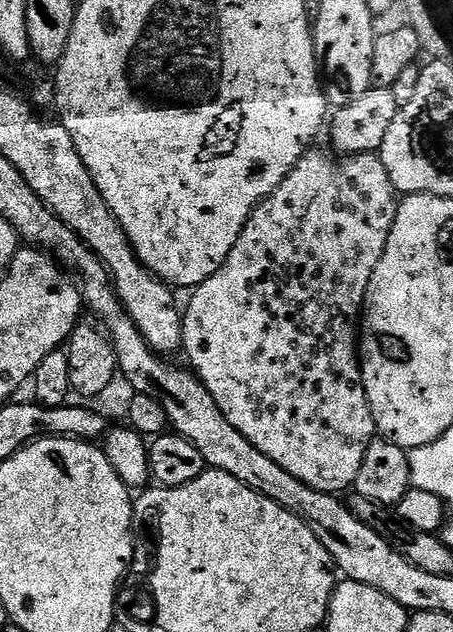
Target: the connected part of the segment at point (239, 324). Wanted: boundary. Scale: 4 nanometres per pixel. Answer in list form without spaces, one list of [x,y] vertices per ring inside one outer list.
[[[308,151],[307,154],[295,165],[295,170],[287,176],[281,183],[281,187],[277,187],[271,192],[264,201],[259,202],[259,206],[249,215],[249,219],[245,223],[245,227],[241,231],[241,235],[237,239],[237,243],[233,247],[233,251],[229,251],[229,255],[225,259],[225,263],[221,263],[221,267],[209,279],[205,279],[205,283],[196,285],[190,294],[191,302],[185,305],[182,310],[183,314],[183,341],[182,352],[187,352],[186,364],[190,366],[199,382],[207,388],[209,395],[213,395],[213,399],[217,399],[217,407],[221,407],[221,415],[225,415],[225,419],[229,419],[229,423],[233,423],[233,427],[237,427],[237,431],[241,431],[241,435],[245,435],[245,439],[249,439],[249,443],[253,443],[253,447],[257,447],[257,451],[261,451],[261,455],[269,455],[269,459],[273,459],[273,463],[285,467],[285,471],[289,471],[289,475],[293,475],[293,479],[301,479],[301,483],[305,483],[309,487],[313,487],[322,493],[342,494],[342,489],[350,490],[357,479],[357,471],[361,471],[361,463],[365,459],[365,451],[369,451],[369,443],[376,440],[377,430],[375,420],[373,419],[373,411],[369,407],[369,399],[365,395],[365,383],[363,382],[363,367],[359,360],[358,344],[361,340],[361,314],[363,312],[363,301],[367,297],[367,288],[369,287],[369,279],[373,279],[373,271],[377,267],[377,263],[381,259],[381,255],[385,251],[385,243],[389,239],[389,231],[393,227],[393,219],[395,218],[395,210],[397,208],[397,194],[391,185],[389,175],[383,166],[383,160],[375,153],[353,154],[351,156],[332,155],[327,153],[315,153],[316,151]]]

